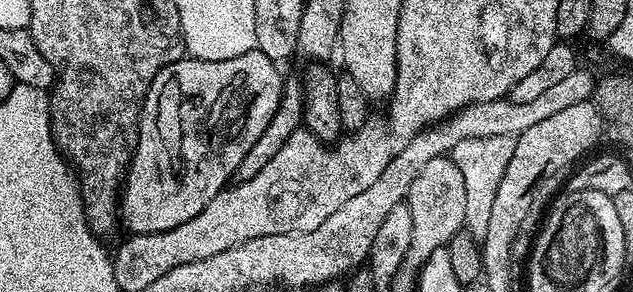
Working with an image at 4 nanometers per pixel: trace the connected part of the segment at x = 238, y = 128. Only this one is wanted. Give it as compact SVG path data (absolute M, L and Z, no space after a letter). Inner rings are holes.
M254 49L240 54L238 57L227 58L226 61L182 58L174 64L163 66L159 70L159 74L155 74L145 95L145 100L141 103L141 116L137 120L137 142L133 145L133 157L129 160L128 168L125 169L123 187L119 192L119 220L122 225L126 224L130 228L128 231L132 235L155 234L163 230L171 230L175 226L183 226L183 222L191 222L191 218L195 218L195 214L199 214L199 210L203 210L207 206L207 202L211 202L211 198L215 198L215 194L222 192L236 177L239 162L243 162L243 158L247 158L247 151L251 150L256 139L263 134L273 120L275 110L278 109L281 101L285 78L284 75L281 76L276 64L278 63L272 57Z

